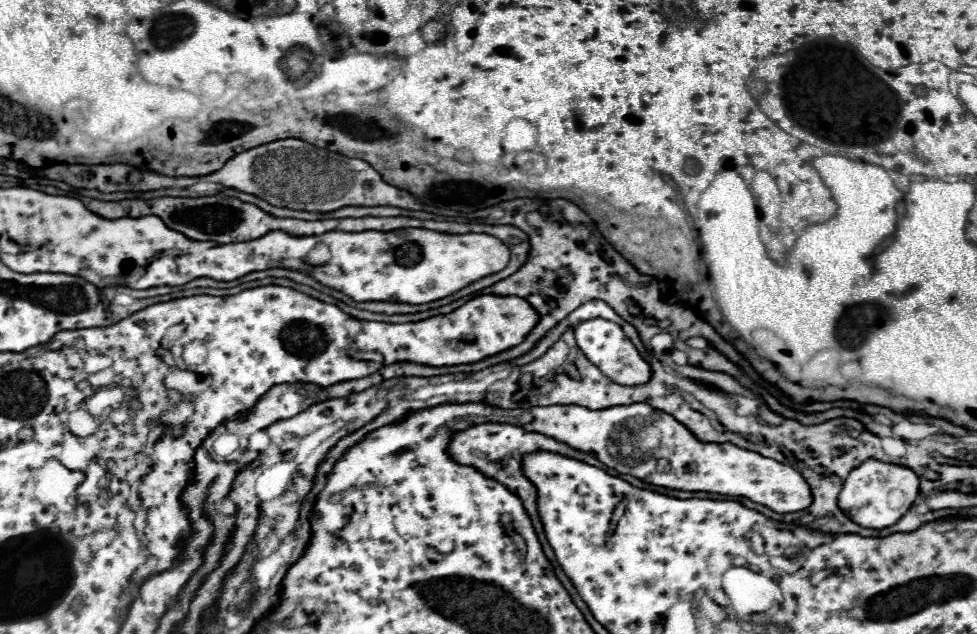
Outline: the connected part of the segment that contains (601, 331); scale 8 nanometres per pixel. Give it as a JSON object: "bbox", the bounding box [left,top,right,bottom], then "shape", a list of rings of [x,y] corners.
{"bbox":[574,319,652,387],"shape":[[[592,319],[592,321],[584,321],[584,323],[576,325],[574,335],[576,335],[576,343],[584,351],[584,355],[614,383],[634,387],[634,385],[644,385],[650,381],[650,377],[652,377],[650,365],[640,357],[638,349],[624,335],[620,325],[606,321],[606,319]]]}

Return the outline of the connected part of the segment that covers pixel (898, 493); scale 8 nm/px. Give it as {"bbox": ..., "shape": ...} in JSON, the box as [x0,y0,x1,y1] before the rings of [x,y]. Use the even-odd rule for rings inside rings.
{"bbox":[838,459,918,529],"shape":[[[866,459],[856,469],[850,471],[838,496],[840,509],[858,525],[884,529],[894,525],[918,497],[918,475],[902,465],[884,463],[878,459]]]}

